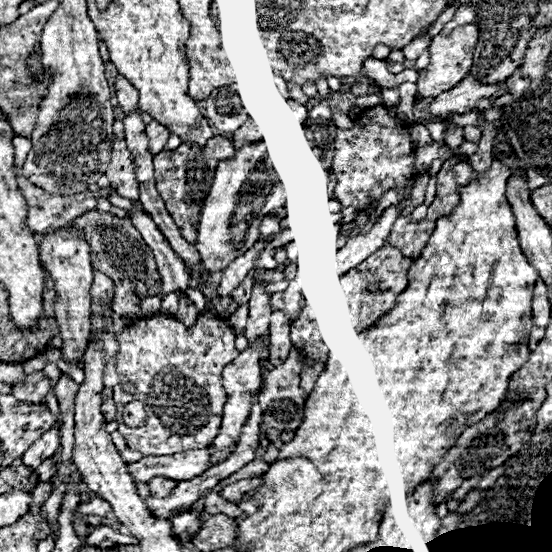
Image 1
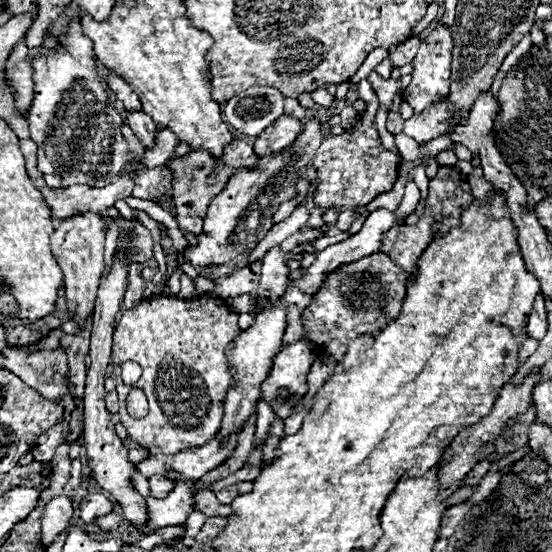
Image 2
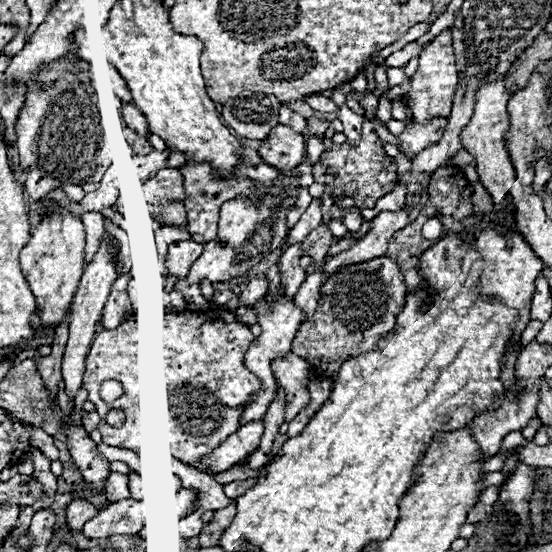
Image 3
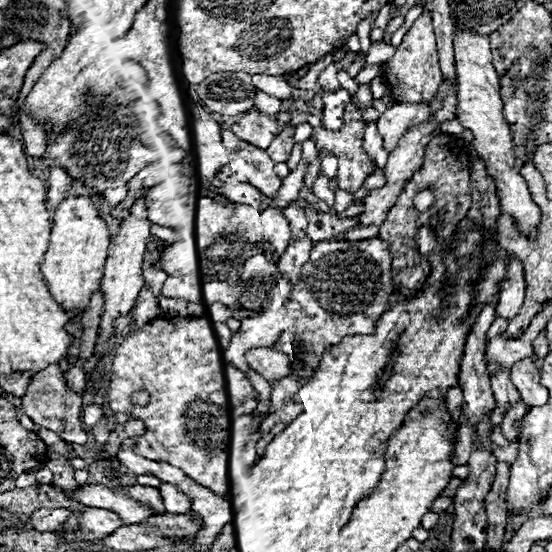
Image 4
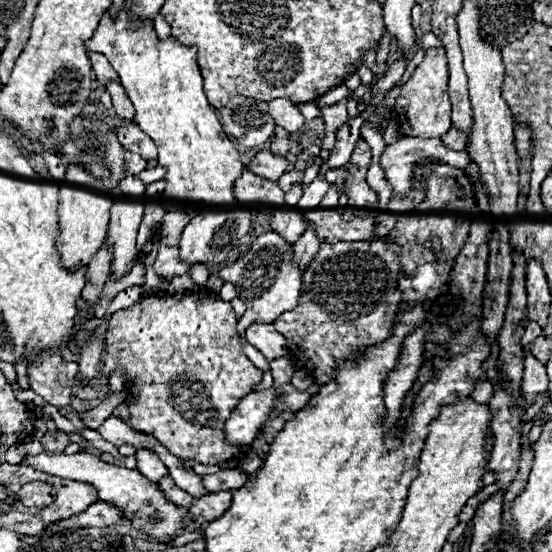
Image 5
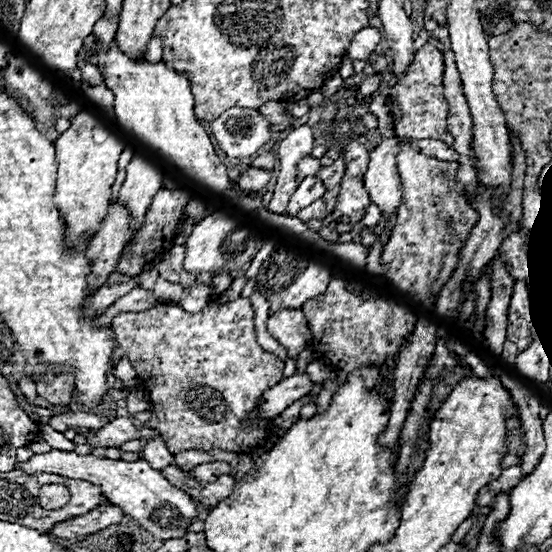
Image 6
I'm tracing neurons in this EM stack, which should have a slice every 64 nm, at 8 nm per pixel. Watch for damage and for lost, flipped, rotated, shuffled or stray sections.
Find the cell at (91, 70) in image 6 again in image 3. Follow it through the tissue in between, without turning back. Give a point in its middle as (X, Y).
(117, 83)

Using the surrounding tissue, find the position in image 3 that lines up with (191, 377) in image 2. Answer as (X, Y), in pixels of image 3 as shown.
(205, 388)

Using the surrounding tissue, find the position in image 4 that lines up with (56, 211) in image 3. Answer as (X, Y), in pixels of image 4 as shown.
(75, 222)

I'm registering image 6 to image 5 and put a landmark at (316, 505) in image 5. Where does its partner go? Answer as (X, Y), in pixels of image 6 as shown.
(314, 496)

